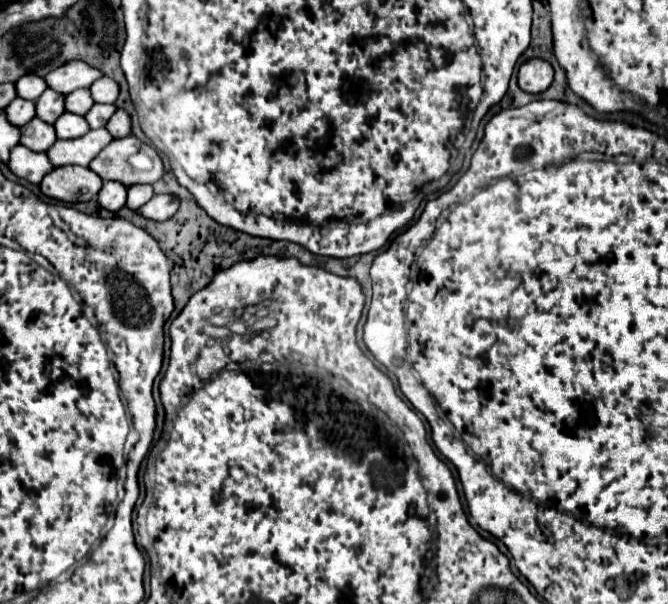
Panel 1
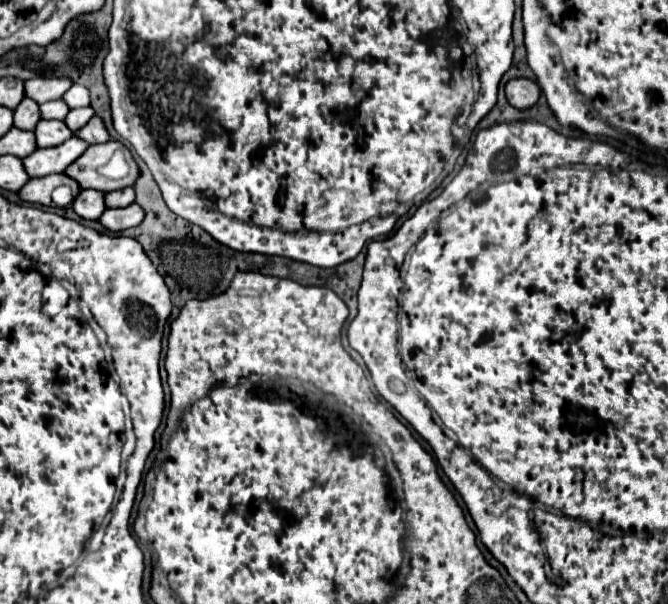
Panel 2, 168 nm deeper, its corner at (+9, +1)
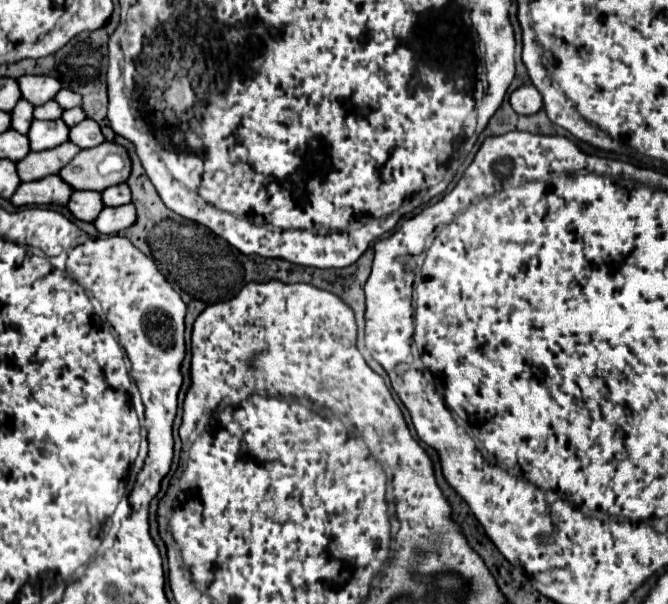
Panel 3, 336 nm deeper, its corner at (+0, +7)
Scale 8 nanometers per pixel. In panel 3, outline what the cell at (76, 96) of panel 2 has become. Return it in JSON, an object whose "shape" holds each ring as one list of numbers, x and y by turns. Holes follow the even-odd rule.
{"shape":[[68,88,60,90,56,94,56,102,62,106,62,108,74,108,74,106,80,106,82,104,82,96,78,92,72,92]]}

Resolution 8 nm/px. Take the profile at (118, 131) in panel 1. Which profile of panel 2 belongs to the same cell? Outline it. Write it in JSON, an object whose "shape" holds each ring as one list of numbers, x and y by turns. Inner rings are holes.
{"shape":[[97,116,91,118,91,120,87,122,87,126,79,128,79,130,75,132,75,136,77,136,77,138,83,138,87,144,103,144,103,142,109,140,107,130,105,130,103,122,101,122]]}

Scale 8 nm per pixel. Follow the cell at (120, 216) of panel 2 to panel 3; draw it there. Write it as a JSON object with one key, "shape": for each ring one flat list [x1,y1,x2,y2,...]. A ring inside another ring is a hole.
{"shape":[[122,204,114,208,104,208,100,216,94,220,100,234,116,234,120,230,126,230,136,220,136,206,134,204]]}

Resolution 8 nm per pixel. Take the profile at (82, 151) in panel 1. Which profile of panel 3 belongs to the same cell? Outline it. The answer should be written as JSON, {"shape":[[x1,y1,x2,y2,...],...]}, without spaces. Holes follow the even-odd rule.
{"shape":[[64,142,50,150,30,152,24,160,18,162,20,178,24,182,32,182,50,174,58,174,78,152,80,148,74,142]]}

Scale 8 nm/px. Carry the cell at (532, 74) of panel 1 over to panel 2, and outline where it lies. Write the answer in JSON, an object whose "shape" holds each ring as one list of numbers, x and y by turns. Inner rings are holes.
{"shape":[[517,78,507,82,505,86,507,102,519,110,531,108,539,100,539,86,533,80,527,78]]}

